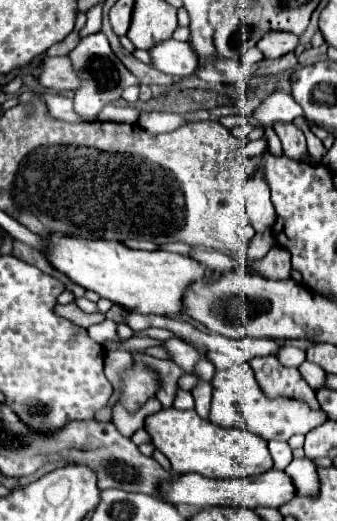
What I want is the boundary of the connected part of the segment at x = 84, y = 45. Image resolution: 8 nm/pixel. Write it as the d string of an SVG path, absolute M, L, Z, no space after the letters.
M102 32L82 38L80 44L70 54L72 54L74 68L78 70L78 74L82 78L82 86L76 90L76 96L74 96L74 110L82 120L88 120L88 122L98 120L100 110L110 100L118 100L124 88L140 86L138 78L132 76L132 72L116 58L116 54L112 52L112 48L110 48L110 44Z

